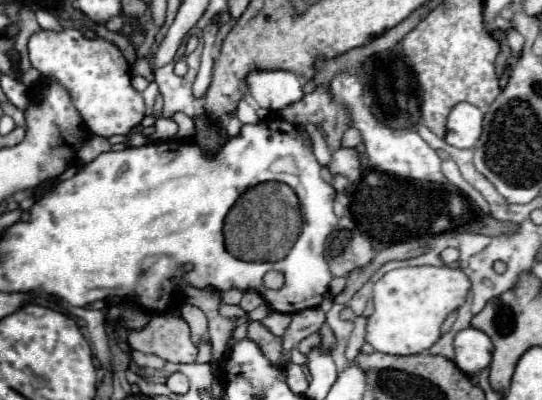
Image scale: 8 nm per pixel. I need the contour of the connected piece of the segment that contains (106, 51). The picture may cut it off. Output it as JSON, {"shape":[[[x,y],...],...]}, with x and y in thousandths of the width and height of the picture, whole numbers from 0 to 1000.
{"shape":[[[118,73],[114,83],[74,78],[74,83],[63,83],[55,93],[52,128],[55,128],[59,168],[70,173],[77,193],[103,198],[125,228],[125,238],[129,238],[137,268],[144,273],[144,283],[148,283],[159,323],[166,328],[166,338],[185,338],[185,343],[196,343],[196,348],[210,343],[210,338],[232,343],[266,298],[269,278],[266,278],[262,238],[251,223],[244,223],[244,213],[240,213],[240,163],[225,143],[221,123],[214,113],[199,108],[196,98],[185,98],[185,93],[159,98],[140,73]]]}

